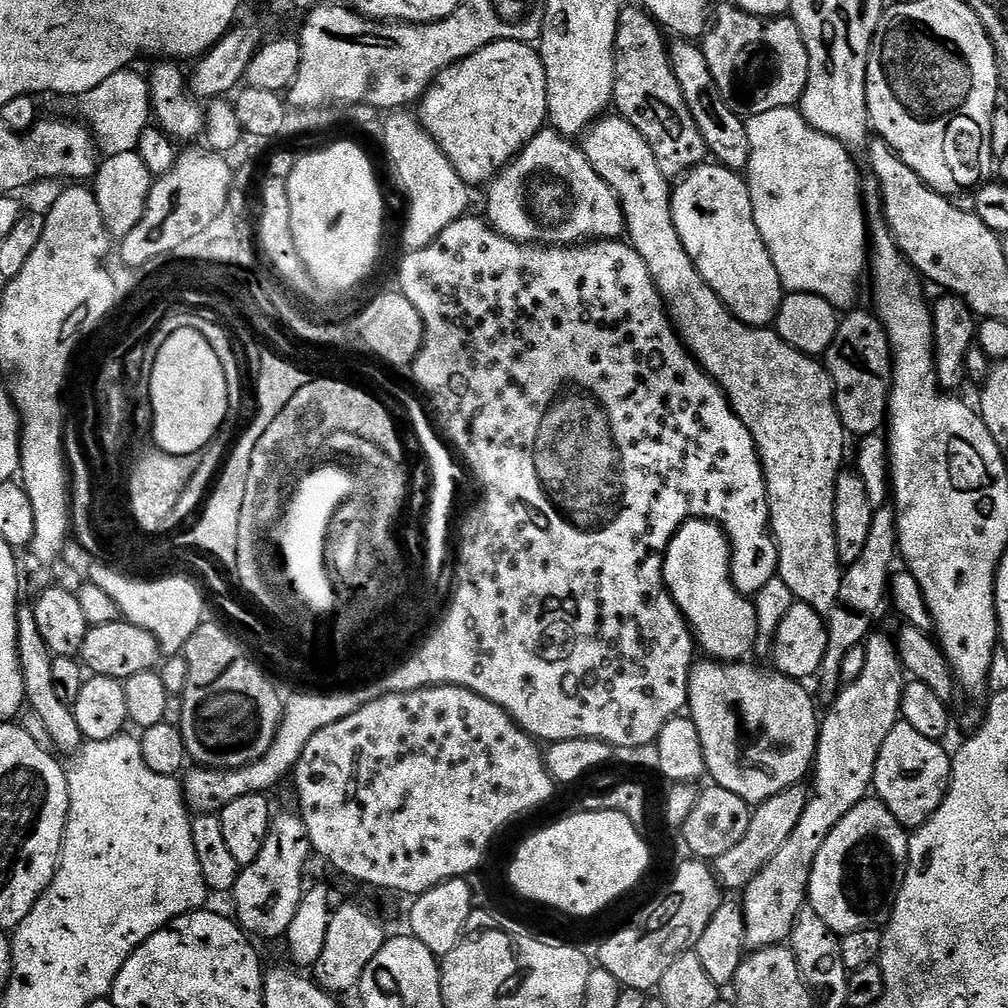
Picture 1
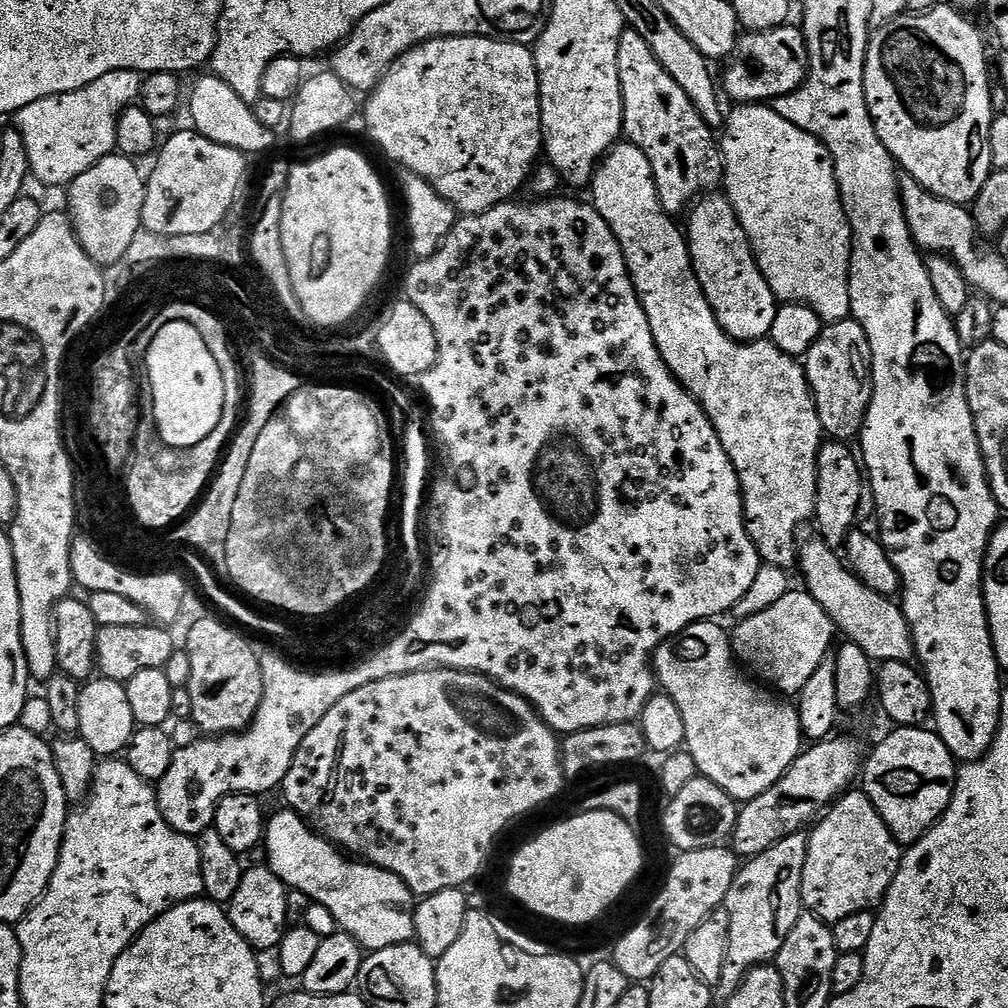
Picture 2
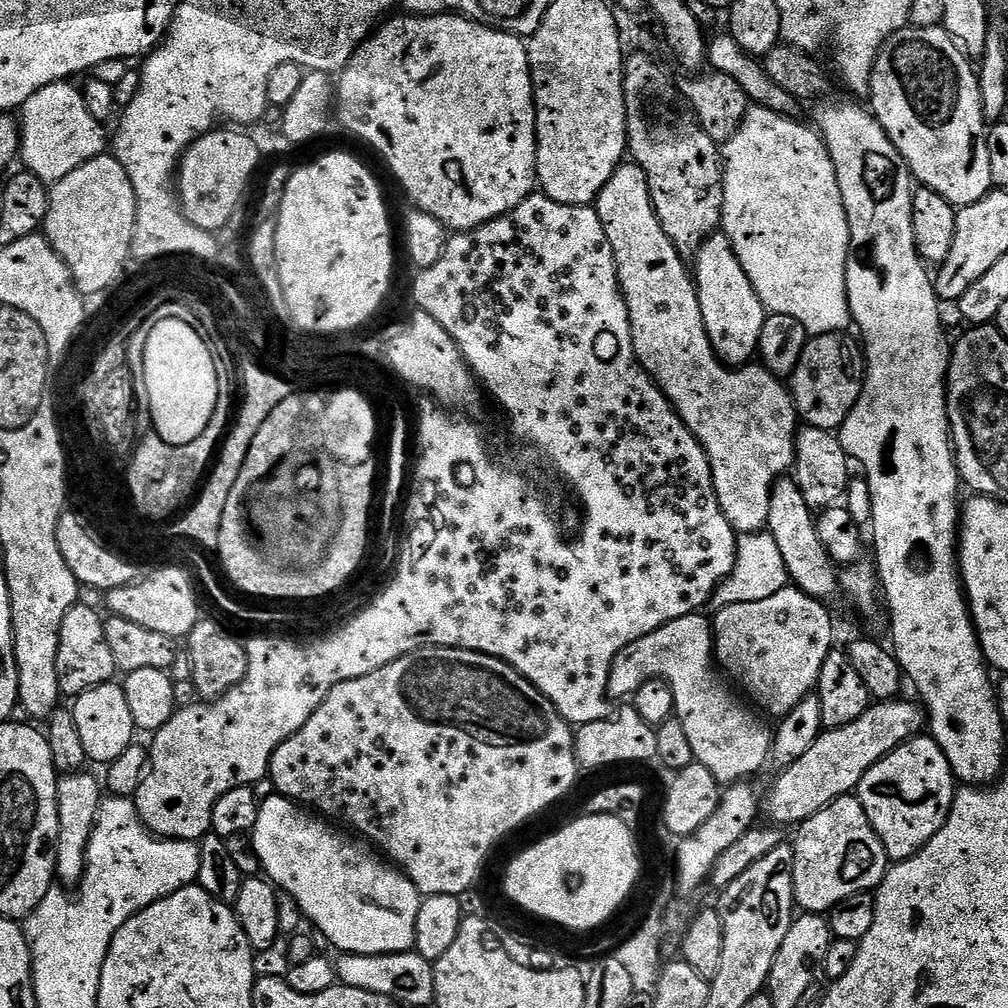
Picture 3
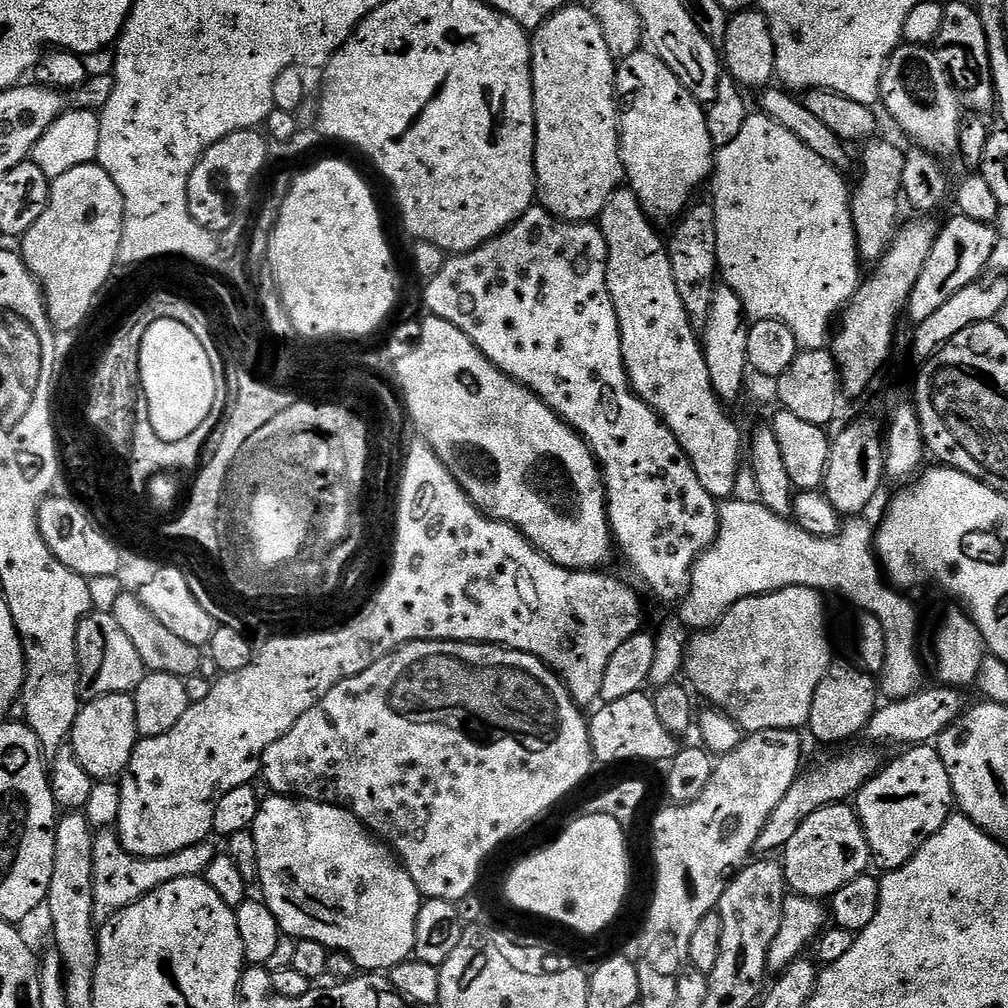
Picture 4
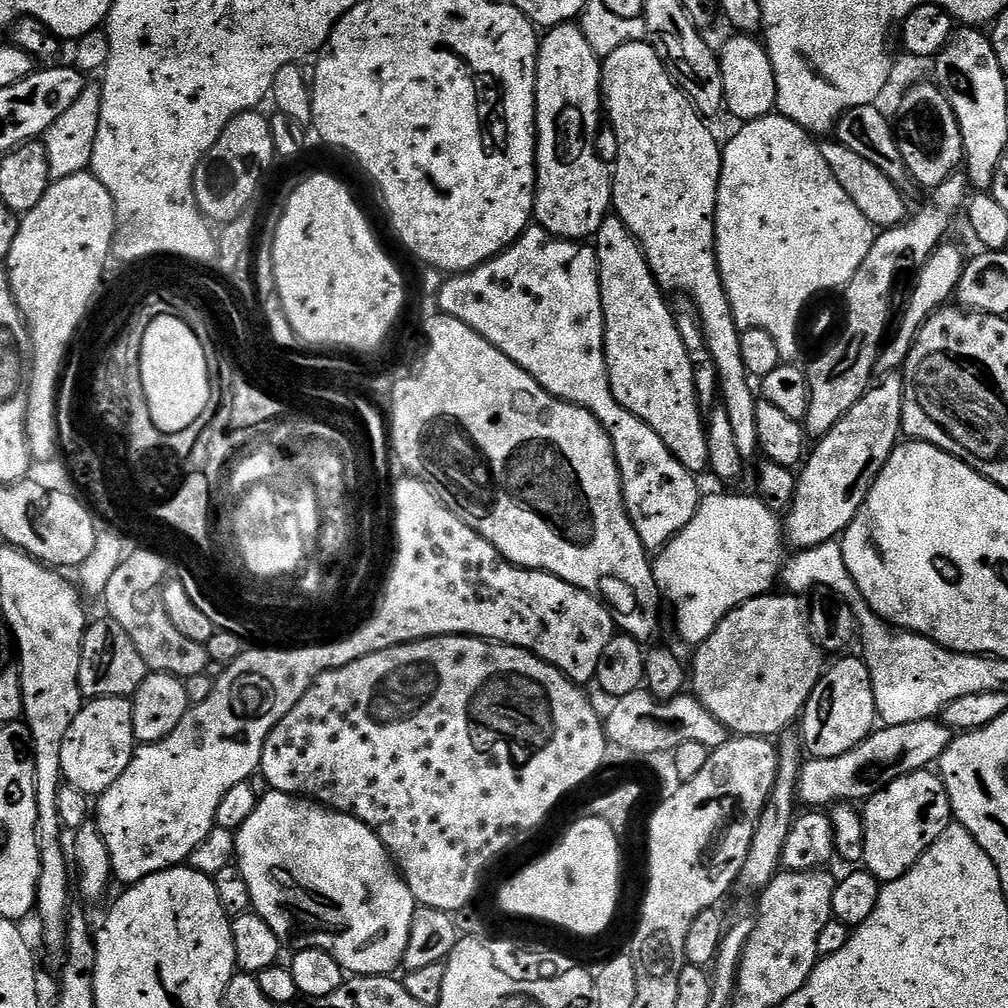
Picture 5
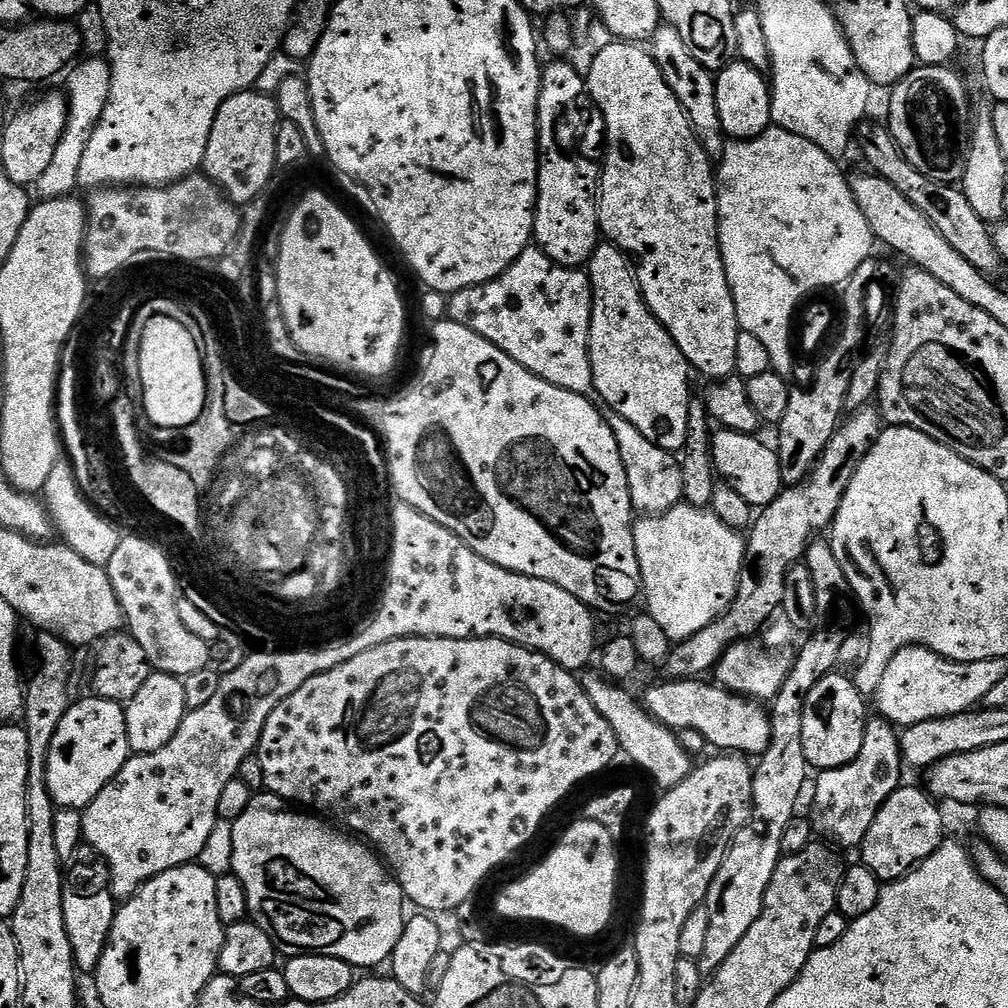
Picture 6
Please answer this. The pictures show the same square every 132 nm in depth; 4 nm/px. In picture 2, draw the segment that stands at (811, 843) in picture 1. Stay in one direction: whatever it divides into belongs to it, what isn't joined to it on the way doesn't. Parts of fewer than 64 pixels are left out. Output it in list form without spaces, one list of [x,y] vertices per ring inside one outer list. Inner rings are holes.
[[[807,831],[790,834],[782,838],[782,842],[770,846],[770,850],[751,857],[736,873],[728,891],[728,897],[723,903],[730,918],[730,942],[726,950],[726,962],[722,962],[722,978],[714,986],[714,996],[717,1001],[727,1002],[736,993],[738,986],[742,986],[751,968],[775,961],[778,950],[782,950],[782,942],[786,942],[786,934],[794,930],[794,922],[798,922],[798,918],[802,915],[800,887],[802,886],[802,870],[806,866],[808,838]]]

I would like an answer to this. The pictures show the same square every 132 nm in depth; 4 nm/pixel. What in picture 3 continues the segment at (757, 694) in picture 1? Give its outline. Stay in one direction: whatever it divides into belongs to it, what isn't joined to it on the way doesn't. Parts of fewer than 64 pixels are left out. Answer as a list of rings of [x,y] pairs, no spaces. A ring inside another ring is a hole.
[[[693,614],[672,620],[663,624],[658,630],[638,638],[638,642],[630,642],[620,651],[618,658],[614,658],[614,666],[610,666],[608,679],[609,697],[631,697],[633,692],[647,680],[667,680],[672,687],[674,702],[676,703],[675,719],[680,720],[685,728],[686,737],[690,740],[690,747],[695,756],[695,763],[706,766],[710,774],[719,780],[721,785],[727,786],[737,782],[747,781],[748,776],[760,772],[764,763],[770,760],[774,749],[772,746],[773,729],[767,728],[750,709],[739,704],[730,693],[724,692],[724,684],[716,677],[714,667],[714,637],[712,635],[711,619],[704,614]]]

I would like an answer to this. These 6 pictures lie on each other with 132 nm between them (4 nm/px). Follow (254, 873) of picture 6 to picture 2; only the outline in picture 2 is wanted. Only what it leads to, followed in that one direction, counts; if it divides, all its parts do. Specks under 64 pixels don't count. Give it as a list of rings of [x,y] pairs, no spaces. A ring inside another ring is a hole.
[[[283,810],[267,817],[262,841],[263,851],[268,851],[267,867],[293,893],[301,892],[309,896],[316,904],[321,904],[332,915],[335,927],[348,936],[353,936],[361,949],[369,953],[385,950],[386,947],[399,944],[413,943],[416,934],[416,909],[411,890],[394,874],[385,868],[379,868],[376,864],[367,863],[359,858],[353,858],[345,854],[328,840],[325,840],[319,832],[315,831],[308,821],[303,820],[297,812]]]

